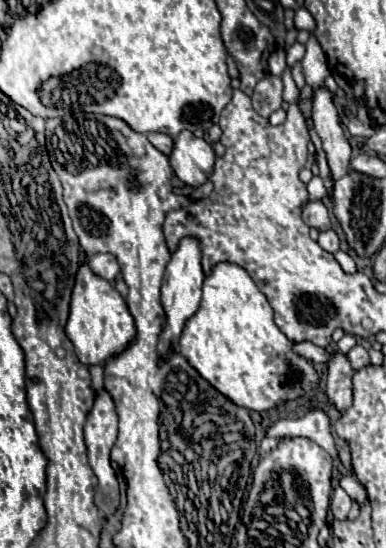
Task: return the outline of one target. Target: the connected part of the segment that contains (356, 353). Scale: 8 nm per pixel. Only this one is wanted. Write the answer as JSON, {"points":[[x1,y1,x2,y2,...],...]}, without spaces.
{"points":[[354,346,354,348,350,350,350,354,348,354,348,360,350,360,352,368,358,370,358,368,362,368,362,366,366,366,366,364,370,362,370,360,368,360,368,350,362,348,362,346]]}

